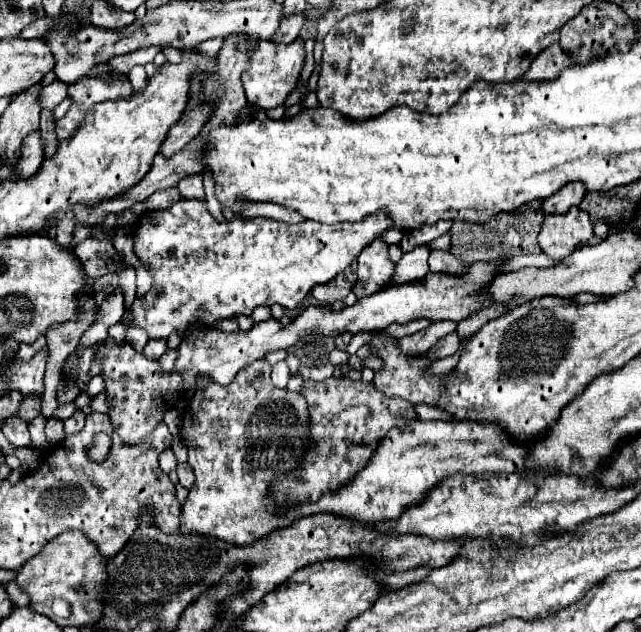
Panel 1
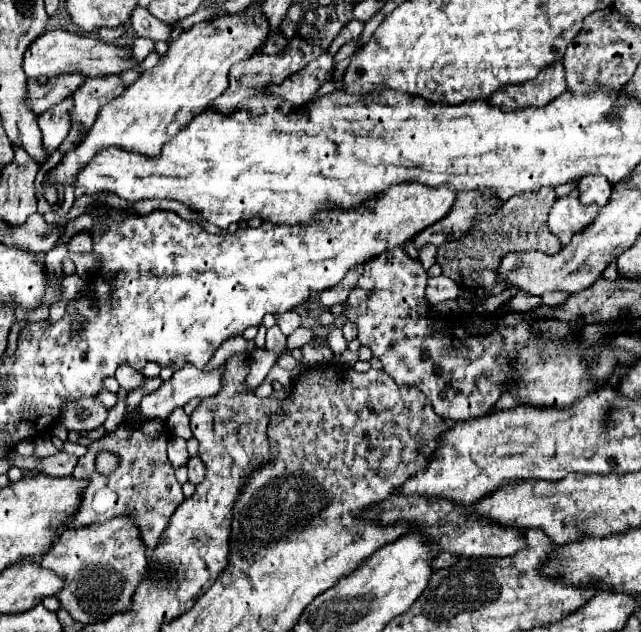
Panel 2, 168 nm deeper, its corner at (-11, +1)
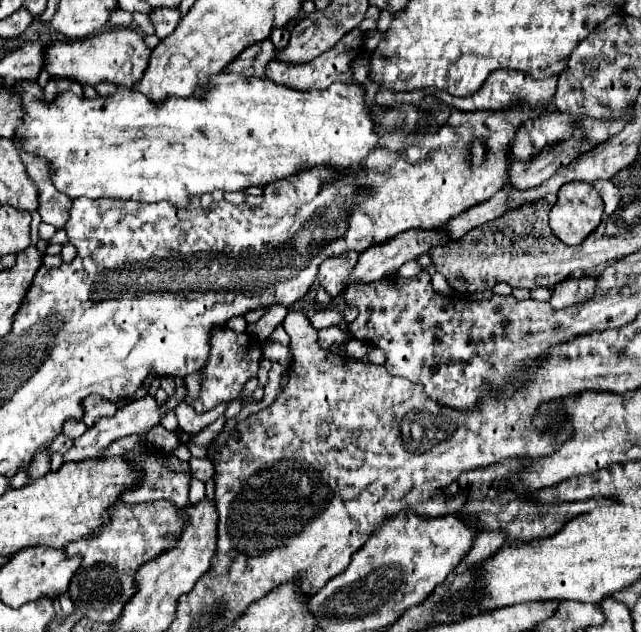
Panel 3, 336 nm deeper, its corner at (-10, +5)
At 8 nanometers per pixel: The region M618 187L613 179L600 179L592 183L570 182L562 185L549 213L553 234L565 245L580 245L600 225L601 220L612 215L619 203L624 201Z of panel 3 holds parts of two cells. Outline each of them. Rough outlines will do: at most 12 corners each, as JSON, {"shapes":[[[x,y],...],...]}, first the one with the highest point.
{"shapes":[[[615,180],[592,182],[604,203],[604,216],[610,216],[623,202]],[[592,183],[561,186],[549,213],[553,234],[580,245],[604,220]]]}

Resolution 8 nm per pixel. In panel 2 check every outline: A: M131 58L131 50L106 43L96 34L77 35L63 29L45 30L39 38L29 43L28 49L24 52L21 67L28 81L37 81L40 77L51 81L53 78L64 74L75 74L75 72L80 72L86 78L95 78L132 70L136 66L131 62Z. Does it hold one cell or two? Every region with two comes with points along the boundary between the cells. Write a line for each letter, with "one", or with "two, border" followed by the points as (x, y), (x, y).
A: one

